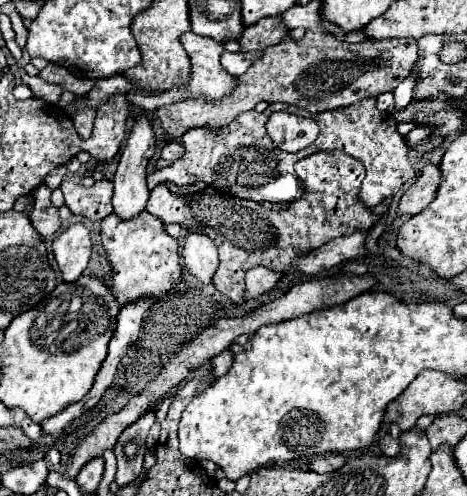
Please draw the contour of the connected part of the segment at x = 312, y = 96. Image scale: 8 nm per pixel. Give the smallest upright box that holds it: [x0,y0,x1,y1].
[156,26,418,140]

